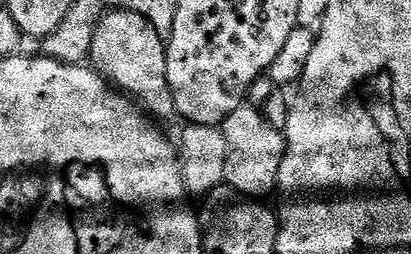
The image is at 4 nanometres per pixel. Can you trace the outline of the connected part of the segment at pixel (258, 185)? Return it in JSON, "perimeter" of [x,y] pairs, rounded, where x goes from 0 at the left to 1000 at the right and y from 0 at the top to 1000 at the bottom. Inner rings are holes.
{"perimeter":[[[589,409],[579,437],[569,437],[543,484],[550,531],[550,673],[545,677],[545,728],[574,748],[594,783],[642,783],[650,760],[672,760],[681,724],[681,646],[691,622],[696,539],[679,508],[645,469],[640,441],[625,417]]]}

